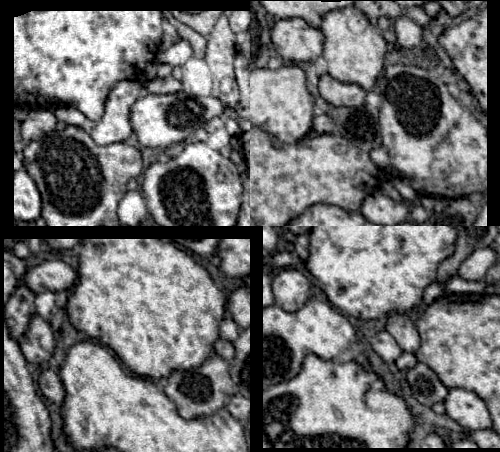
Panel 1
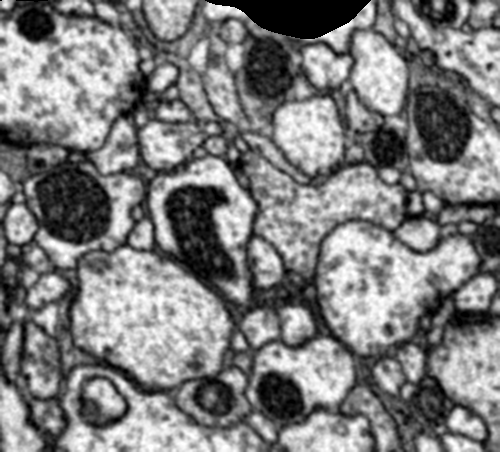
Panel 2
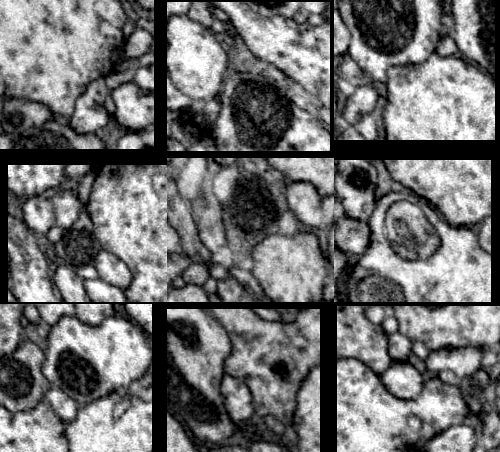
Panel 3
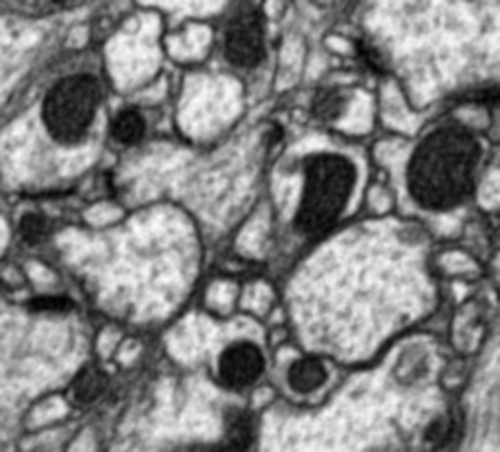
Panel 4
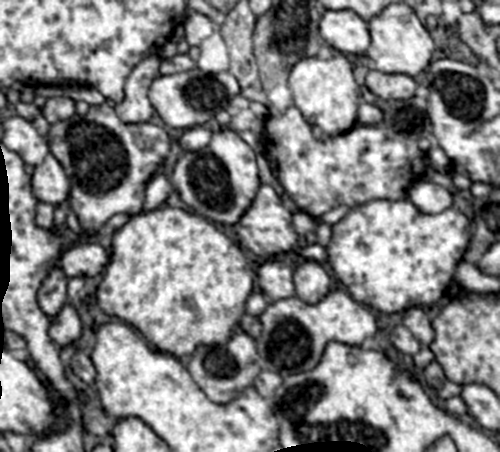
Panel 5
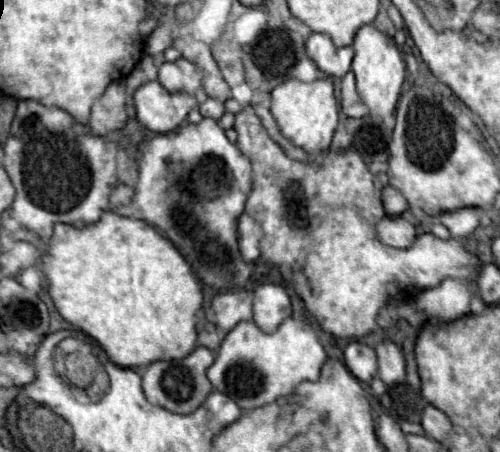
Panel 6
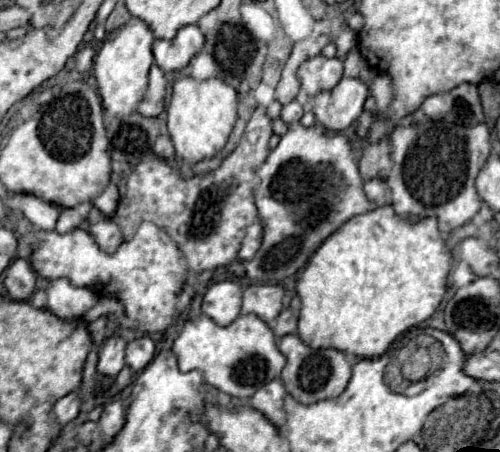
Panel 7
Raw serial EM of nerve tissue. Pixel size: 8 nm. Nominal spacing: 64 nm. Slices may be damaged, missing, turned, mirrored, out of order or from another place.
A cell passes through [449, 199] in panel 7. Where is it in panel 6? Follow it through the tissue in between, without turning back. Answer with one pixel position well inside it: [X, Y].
[61, 179]

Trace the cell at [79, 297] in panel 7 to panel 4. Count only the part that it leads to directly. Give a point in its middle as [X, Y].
[42, 278]

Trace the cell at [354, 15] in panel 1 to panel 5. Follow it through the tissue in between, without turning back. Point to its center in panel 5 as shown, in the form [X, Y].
[401, 44]

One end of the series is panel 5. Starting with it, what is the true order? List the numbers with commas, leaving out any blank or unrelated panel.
5, 1, 4, 2, 3, 6, 7

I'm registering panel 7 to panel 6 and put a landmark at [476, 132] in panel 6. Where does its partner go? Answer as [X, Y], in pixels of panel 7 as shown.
[15, 119]

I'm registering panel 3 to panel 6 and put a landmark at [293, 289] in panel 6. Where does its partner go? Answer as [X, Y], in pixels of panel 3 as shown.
[289, 448]

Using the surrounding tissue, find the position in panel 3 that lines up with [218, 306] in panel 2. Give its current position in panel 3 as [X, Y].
[186, 437]

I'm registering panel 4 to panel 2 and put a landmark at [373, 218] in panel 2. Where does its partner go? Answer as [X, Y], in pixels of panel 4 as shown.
[145, 198]

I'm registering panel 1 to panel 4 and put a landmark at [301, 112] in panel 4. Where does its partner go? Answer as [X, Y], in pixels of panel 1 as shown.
[211, 122]

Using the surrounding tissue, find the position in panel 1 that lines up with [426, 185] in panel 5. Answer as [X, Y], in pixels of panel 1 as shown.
[379, 196]

